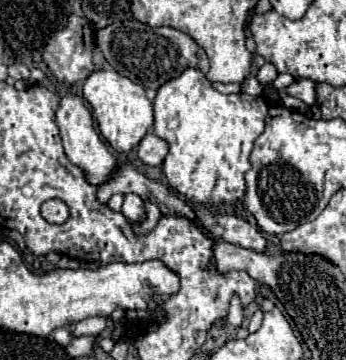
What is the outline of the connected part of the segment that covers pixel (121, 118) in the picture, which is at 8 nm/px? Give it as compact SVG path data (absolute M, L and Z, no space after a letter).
M114 69L94 71L86 79L84 99L92 105L92 111L98 121L102 137L120 153L128 153L132 147L136 147L154 125L152 103L148 101L144 87L136 85L134 81L130 81L128 77L120 75Z

